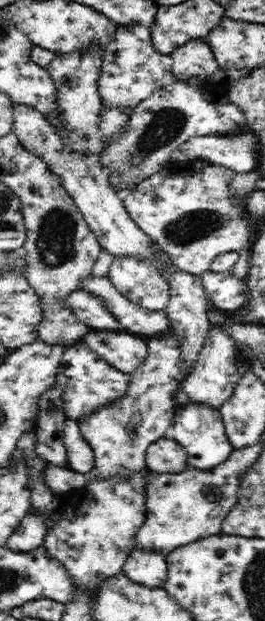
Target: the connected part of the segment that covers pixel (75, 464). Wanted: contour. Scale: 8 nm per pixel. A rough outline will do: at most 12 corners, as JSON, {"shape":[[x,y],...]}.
{"shape":[[67,418],[64,446],[68,465],[88,475],[94,451],[79,432],[77,420]]}

